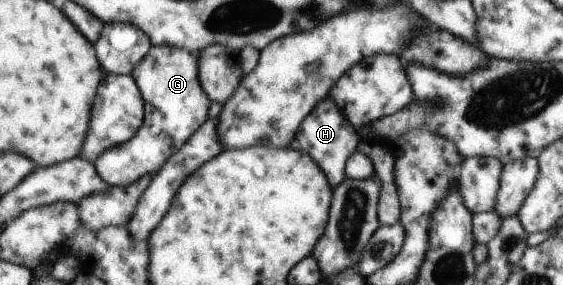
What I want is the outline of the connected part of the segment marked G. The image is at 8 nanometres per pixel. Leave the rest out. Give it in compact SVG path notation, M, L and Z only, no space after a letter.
M151 46L147 55L136 65L132 76L141 92L144 101L144 120L136 136L128 142L105 151L93 165L99 177L108 186L126 186L142 175L159 171L167 159L171 157L190 135L193 135L208 119L208 109L211 101L201 87L198 64L200 63L199 50L186 50L177 46Z

